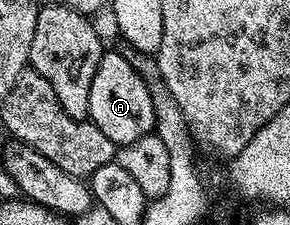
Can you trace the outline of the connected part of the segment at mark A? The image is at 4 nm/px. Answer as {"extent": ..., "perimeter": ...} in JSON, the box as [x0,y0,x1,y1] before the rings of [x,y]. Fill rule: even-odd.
{"extent":[88,50,155,146],"perimeter":[[[118,50],[103,51],[100,66],[96,66],[96,78],[92,78],[92,90],[88,90],[88,110],[90,123],[104,130],[104,134],[107,138],[112,138],[116,146],[131,144],[136,142],[136,138],[144,138],[155,131],[152,95],[149,94],[145,78],[140,76]]]}

